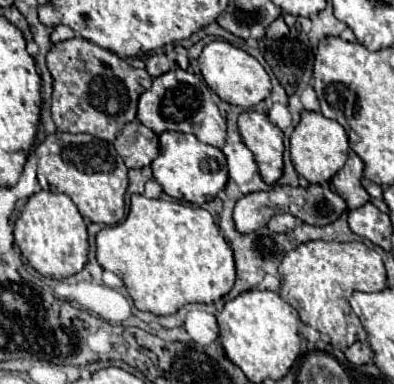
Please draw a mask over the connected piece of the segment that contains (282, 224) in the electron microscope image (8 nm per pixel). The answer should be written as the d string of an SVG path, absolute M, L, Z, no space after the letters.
M276 214L276 216L272 216L270 222L268 222L268 228L270 228L272 232L284 232L284 234L292 232L294 226L296 226L296 218L294 218L292 214Z

